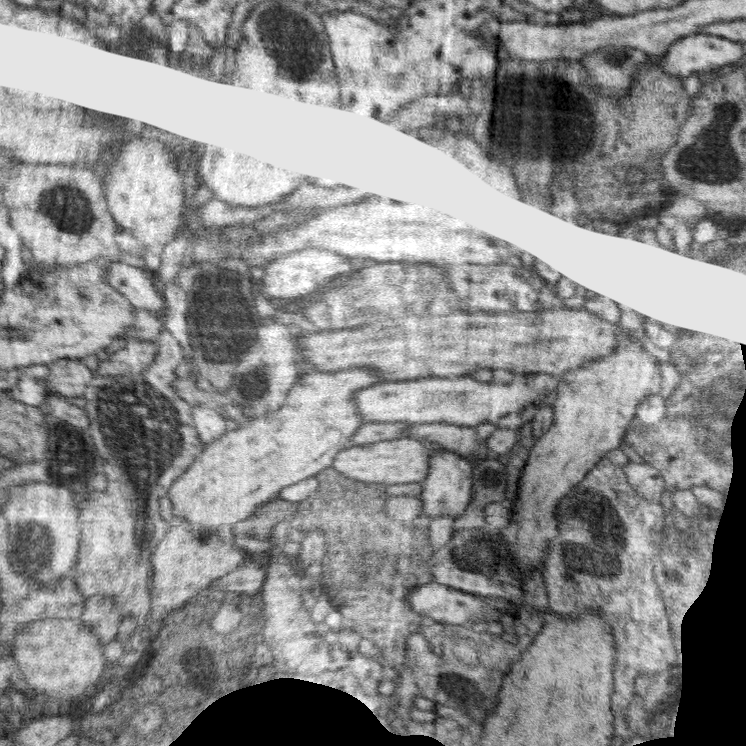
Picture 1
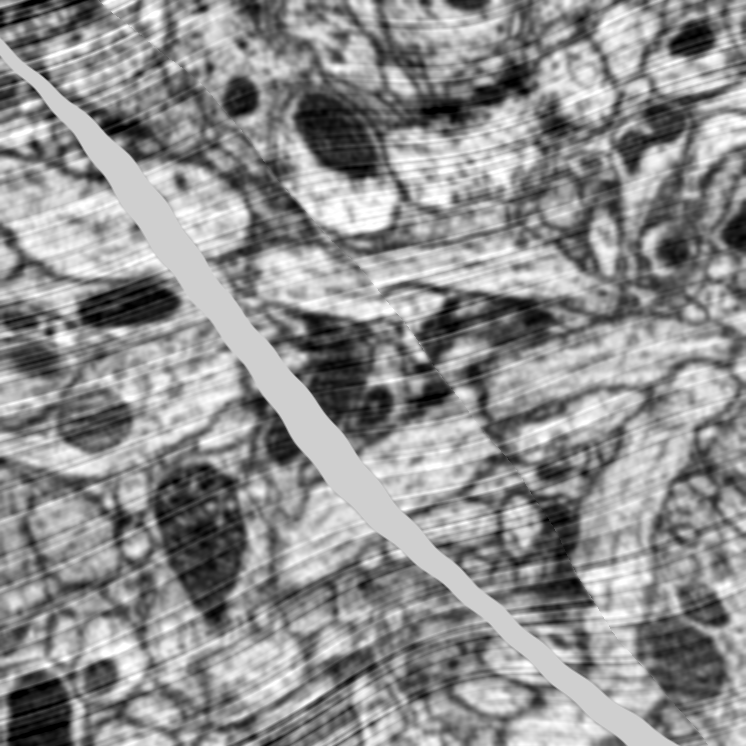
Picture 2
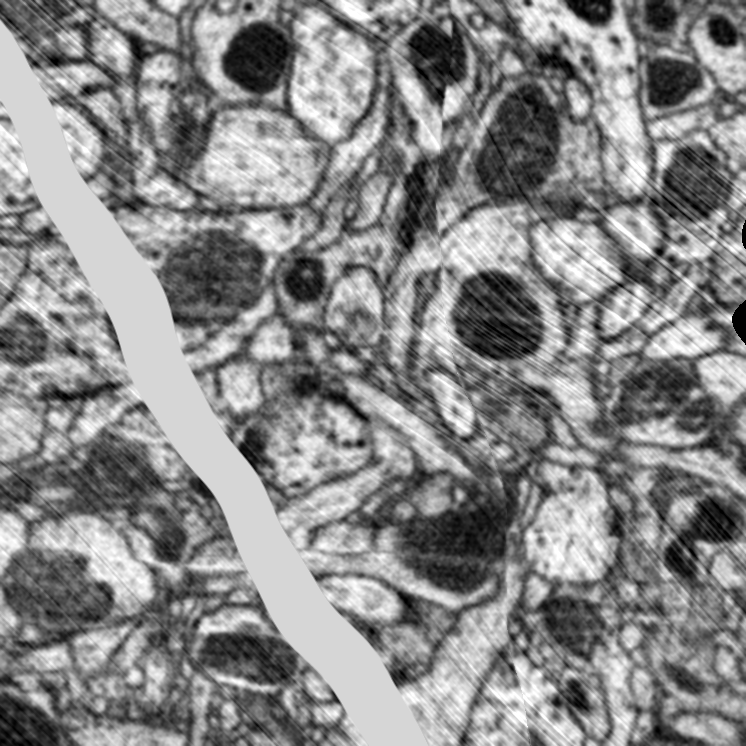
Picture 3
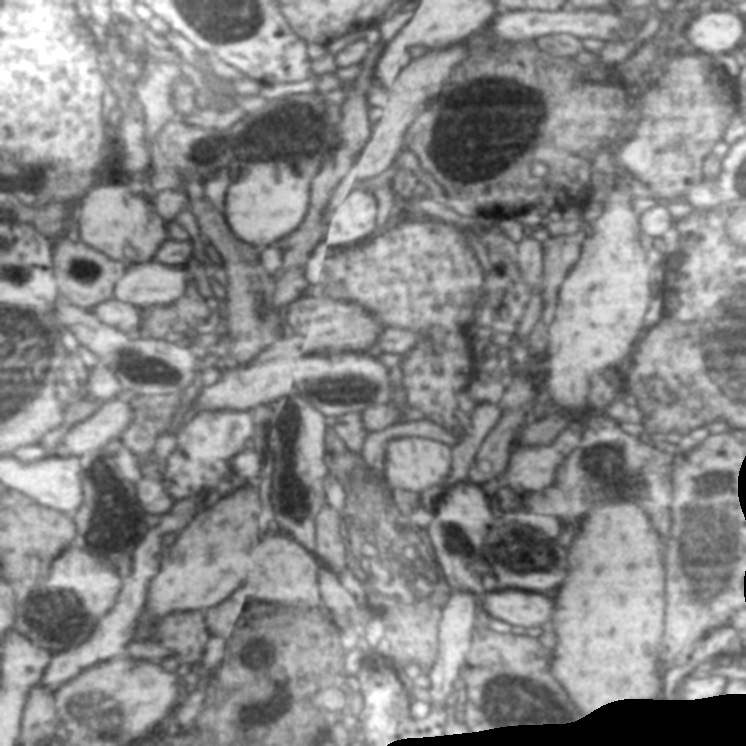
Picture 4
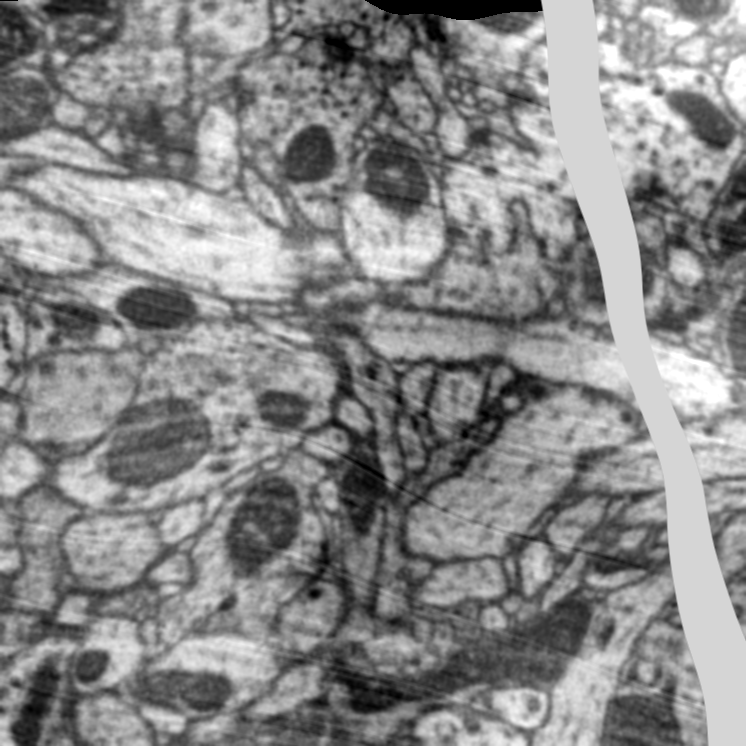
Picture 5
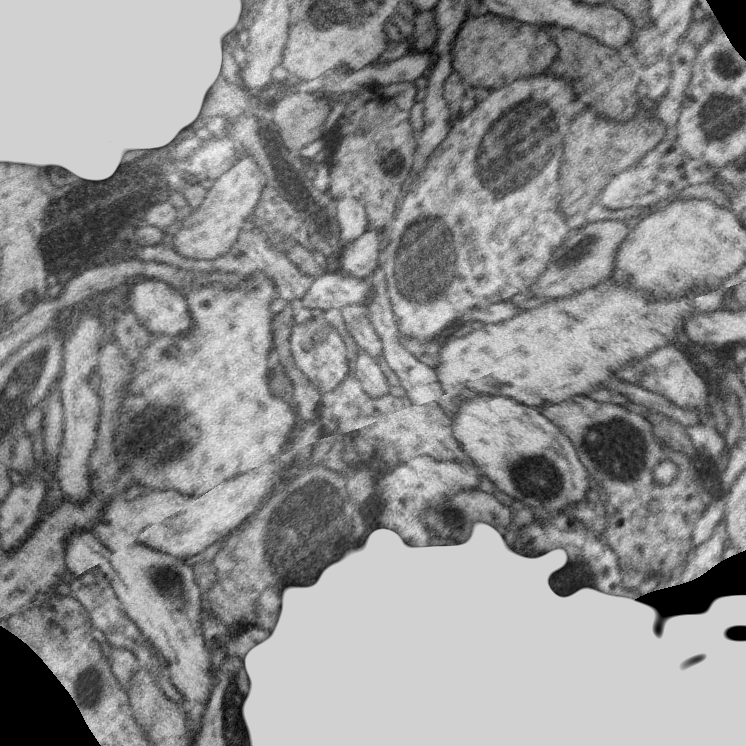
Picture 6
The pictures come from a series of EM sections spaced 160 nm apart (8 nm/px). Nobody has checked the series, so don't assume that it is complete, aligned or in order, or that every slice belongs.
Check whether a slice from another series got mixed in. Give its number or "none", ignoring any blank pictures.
none

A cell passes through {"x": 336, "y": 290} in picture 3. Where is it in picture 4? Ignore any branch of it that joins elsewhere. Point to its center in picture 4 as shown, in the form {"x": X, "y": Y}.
{"x": 354, "y": 216}

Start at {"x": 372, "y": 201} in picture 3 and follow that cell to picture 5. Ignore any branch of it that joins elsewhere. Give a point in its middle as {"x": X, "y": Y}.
{"x": 414, "y": 390}

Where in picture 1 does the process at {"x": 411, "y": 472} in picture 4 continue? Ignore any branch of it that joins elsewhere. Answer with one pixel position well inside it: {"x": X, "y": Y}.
{"x": 396, "y": 462}

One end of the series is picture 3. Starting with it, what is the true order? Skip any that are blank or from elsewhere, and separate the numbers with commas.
3, 6, 5, 2, 1, 4

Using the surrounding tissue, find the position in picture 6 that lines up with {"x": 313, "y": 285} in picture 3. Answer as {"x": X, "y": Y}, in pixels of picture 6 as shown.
{"x": 362, "y": 329}

